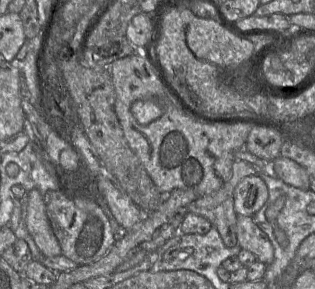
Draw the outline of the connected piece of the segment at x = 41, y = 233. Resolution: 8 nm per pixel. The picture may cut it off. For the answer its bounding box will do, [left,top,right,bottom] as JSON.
[25,189,62,257]

